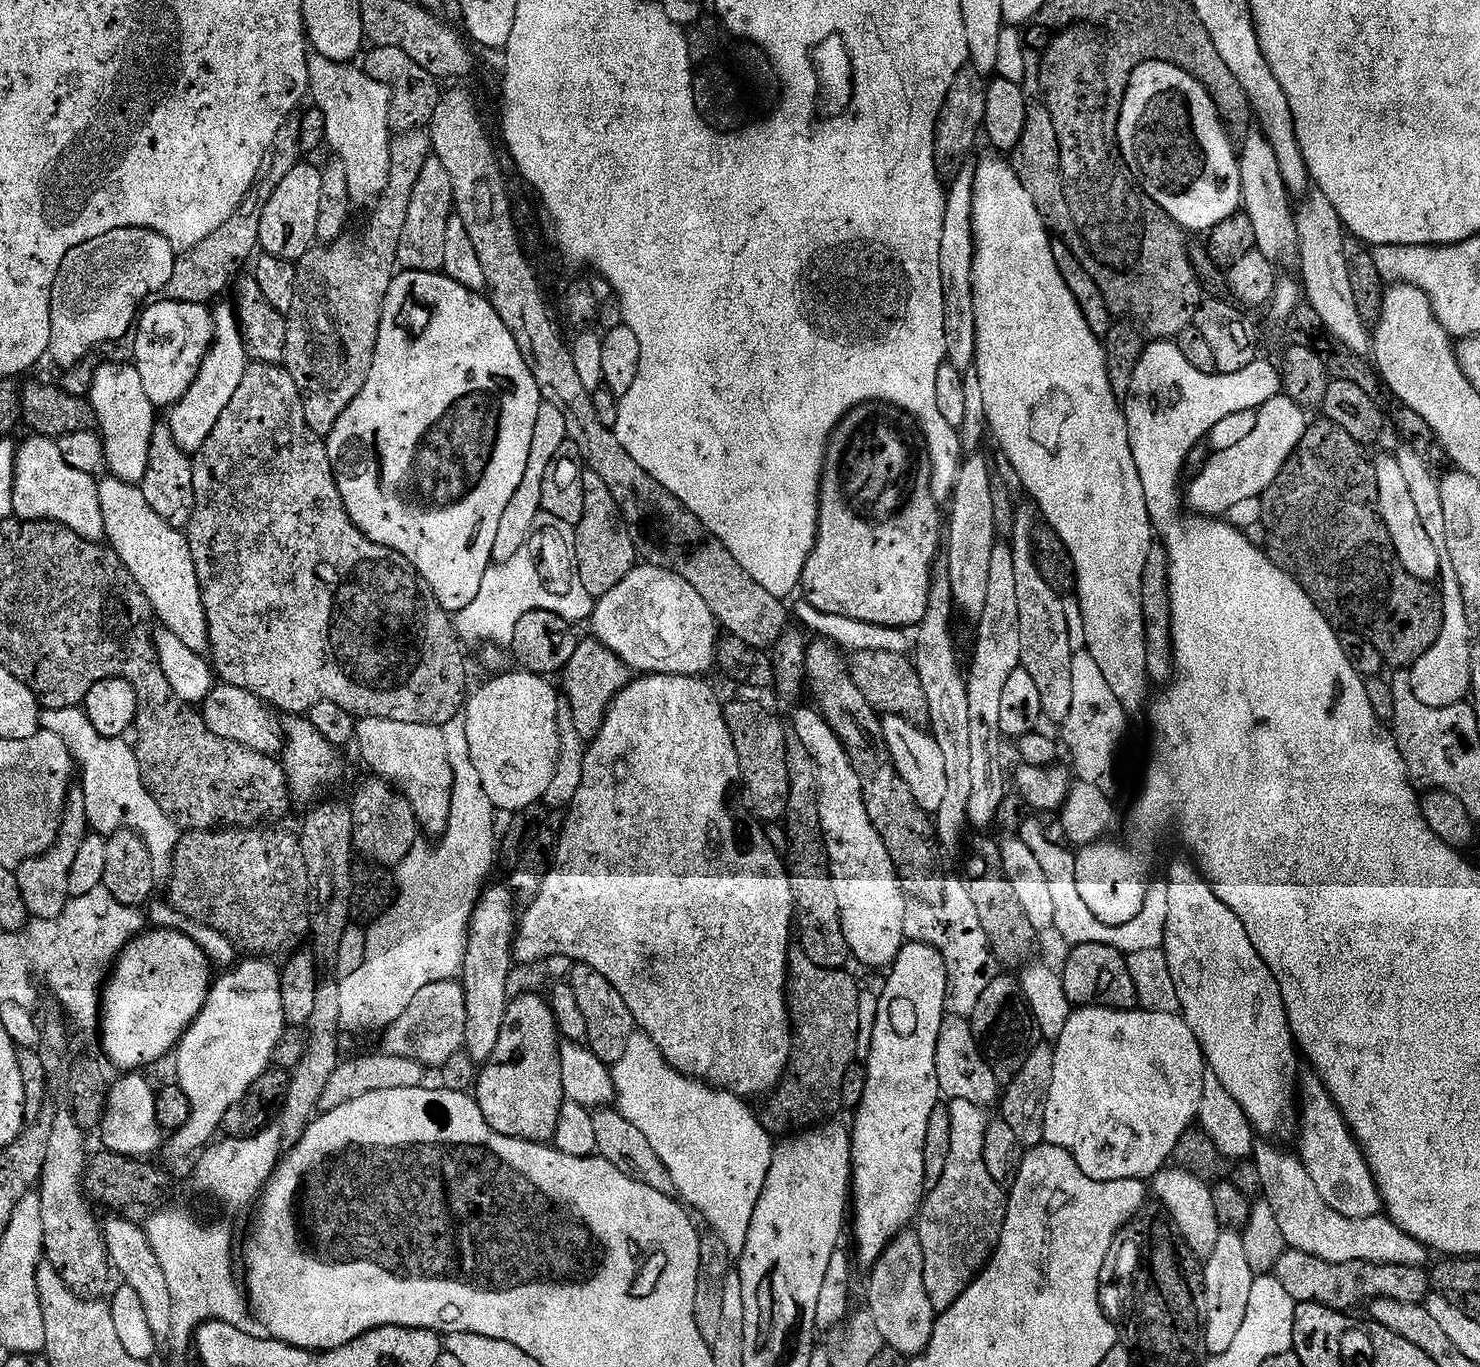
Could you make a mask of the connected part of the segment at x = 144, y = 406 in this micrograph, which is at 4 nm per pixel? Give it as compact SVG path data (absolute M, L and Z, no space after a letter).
M105 362L96 371L90 393L90 403L96 411L96 422L104 441L106 468L112 471L109 473L115 479L137 486L143 485L146 478L150 444L154 426L158 423L158 409L146 396L142 378L136 366L124 362Z

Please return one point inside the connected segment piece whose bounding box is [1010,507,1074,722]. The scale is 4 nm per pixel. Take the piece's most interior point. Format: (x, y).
(1048, 652)

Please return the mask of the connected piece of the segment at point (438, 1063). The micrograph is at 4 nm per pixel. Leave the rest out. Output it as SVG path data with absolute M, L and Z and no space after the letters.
M443 980L418 990L414 1002L406 1006L398 1018L383 1033L382 1050L398 1058L412 1058L425 1069L440 1070L455 1055L462 1052L466 1038L466 994L463 983Z

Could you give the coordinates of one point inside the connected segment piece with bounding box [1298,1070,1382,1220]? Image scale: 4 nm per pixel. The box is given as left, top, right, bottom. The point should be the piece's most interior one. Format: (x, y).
(1332, 1155)

